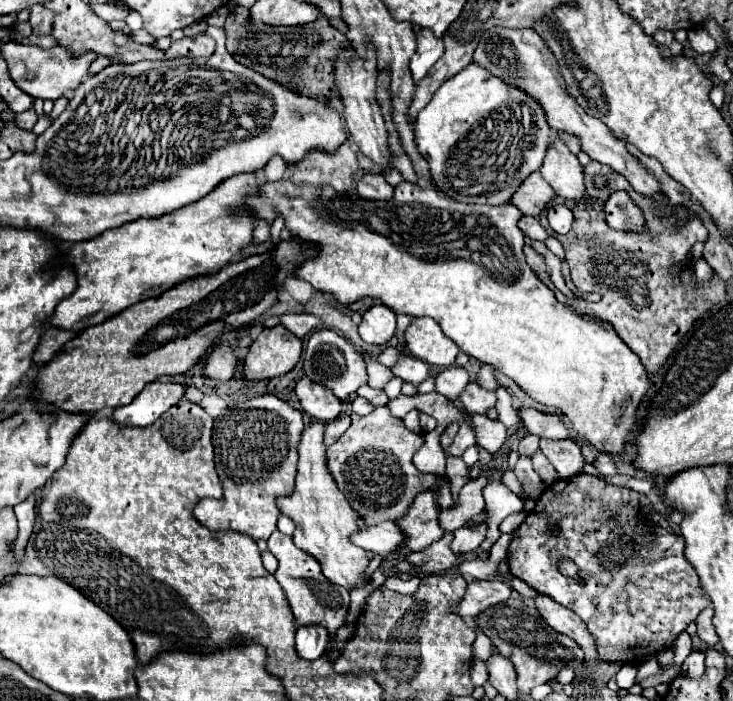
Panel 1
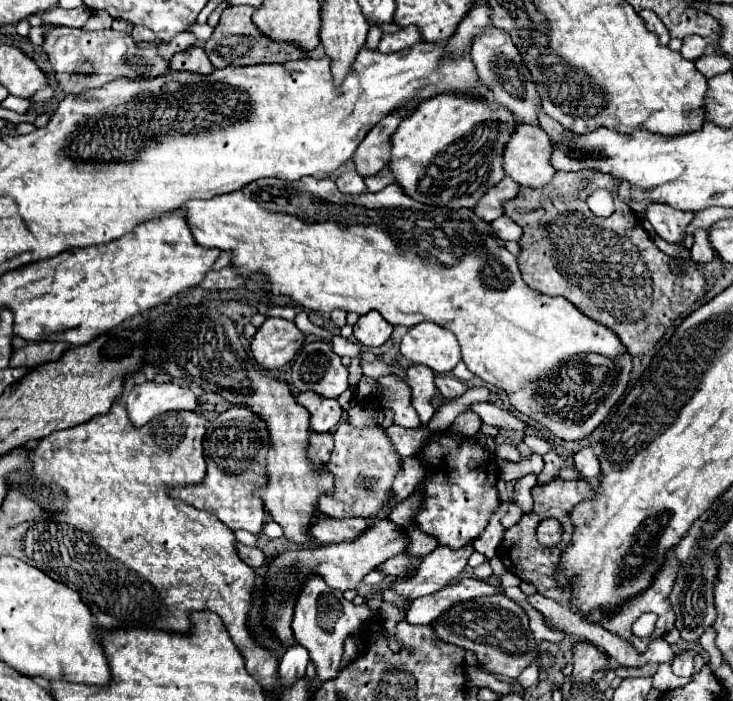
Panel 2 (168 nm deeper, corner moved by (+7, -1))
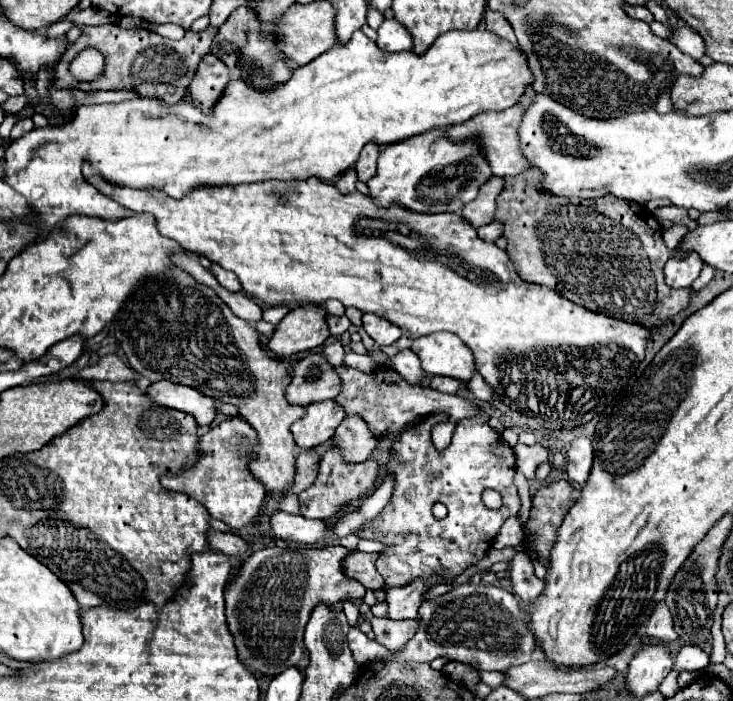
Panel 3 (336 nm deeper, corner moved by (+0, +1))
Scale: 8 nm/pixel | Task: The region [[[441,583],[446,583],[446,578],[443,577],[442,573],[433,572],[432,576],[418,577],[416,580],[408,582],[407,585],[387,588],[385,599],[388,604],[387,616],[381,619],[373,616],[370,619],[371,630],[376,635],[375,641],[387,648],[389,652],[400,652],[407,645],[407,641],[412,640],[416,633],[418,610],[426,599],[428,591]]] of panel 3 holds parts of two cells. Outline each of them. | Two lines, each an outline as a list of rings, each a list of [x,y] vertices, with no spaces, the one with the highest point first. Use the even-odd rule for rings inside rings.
[[[433,572],[429,577],[418,577],[407,585],[390,587],[386,590],[387,616],[393,620],[417,618],[418,610],[426,599],[428,591],[435,585],[446,583],[442,573]]]
[[[388,616],[379,619],[370,619],[371,630],[376,635],[375,641],[389,652],[400,652],[407,645],[408,640],[412,640],[418,626],[418,619],[393,620]]]

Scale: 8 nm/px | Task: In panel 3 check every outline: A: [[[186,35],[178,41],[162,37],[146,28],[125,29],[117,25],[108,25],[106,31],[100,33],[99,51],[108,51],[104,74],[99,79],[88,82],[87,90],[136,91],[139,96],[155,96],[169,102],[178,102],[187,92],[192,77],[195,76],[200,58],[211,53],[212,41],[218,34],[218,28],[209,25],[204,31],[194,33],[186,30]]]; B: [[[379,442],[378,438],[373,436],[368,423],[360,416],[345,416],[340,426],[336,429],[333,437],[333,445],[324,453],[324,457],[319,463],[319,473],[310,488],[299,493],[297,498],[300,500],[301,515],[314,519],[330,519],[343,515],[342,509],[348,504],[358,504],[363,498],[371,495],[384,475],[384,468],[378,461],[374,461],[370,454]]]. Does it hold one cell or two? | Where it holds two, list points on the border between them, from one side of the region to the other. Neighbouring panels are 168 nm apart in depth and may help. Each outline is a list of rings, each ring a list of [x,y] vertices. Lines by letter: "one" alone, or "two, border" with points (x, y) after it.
A: one
B: two, border (332, 445), (337, 445), (341, 449), (341, 454), (348, 462), (357, 462), (370, 457)

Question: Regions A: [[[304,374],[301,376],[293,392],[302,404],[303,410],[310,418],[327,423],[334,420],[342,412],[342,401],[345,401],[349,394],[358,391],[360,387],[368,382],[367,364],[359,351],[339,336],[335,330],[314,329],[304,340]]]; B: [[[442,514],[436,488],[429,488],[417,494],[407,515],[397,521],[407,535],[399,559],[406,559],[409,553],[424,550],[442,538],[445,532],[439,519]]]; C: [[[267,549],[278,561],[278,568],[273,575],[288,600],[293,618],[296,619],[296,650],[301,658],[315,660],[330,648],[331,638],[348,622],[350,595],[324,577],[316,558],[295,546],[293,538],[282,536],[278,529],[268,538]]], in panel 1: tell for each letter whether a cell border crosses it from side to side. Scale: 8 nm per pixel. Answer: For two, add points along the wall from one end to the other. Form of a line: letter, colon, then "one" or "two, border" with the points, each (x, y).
A: two, border (303, 375), (325, 385), (341, 401)
B: one
C: two, border (297, 625), (312, 623), (323, 625), (331, 637)

